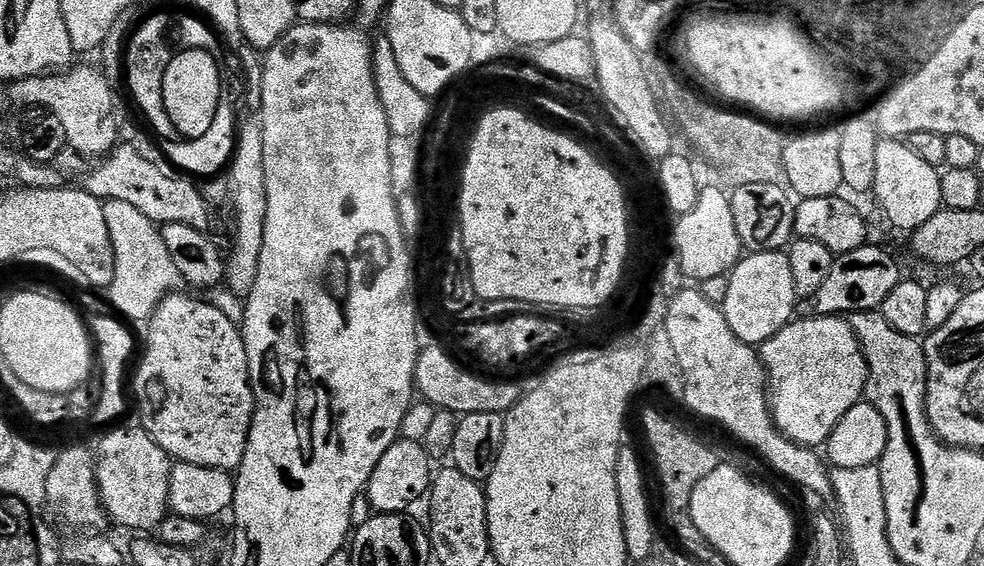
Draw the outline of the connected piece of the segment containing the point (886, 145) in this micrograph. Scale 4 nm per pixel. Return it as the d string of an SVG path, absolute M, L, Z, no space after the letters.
M881 139L874 174L875 196L881 210L888 215L889 222L905 234L911 234L922 226L922 222L930 222L930 218L942 210L940 172L930 166L930 162L918 158L918 154L914 154L903 139Z

